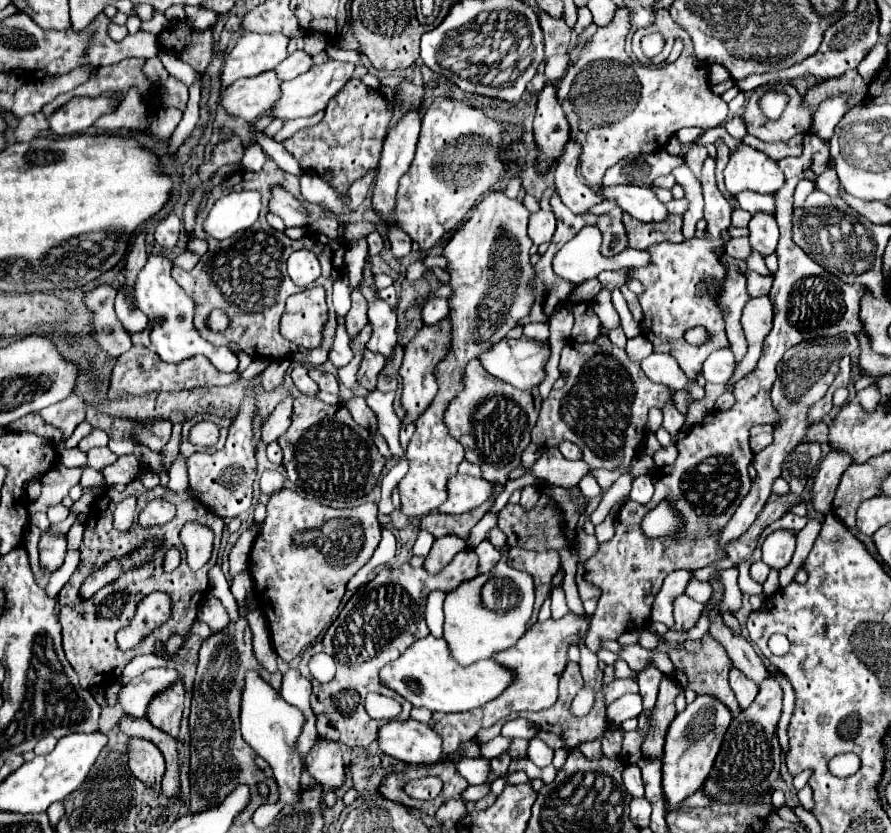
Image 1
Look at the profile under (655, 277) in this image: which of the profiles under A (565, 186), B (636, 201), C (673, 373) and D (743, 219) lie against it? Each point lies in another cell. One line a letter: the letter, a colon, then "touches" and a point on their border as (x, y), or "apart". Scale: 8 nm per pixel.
A: apart
B: apart
C: touches (677, 364)
D: touches (730, 217)

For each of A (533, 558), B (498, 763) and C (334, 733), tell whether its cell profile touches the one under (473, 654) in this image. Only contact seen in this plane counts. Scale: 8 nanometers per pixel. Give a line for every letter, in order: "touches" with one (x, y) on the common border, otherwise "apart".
A: touches (533, 590)
B: apart
C: touches (462, 583)

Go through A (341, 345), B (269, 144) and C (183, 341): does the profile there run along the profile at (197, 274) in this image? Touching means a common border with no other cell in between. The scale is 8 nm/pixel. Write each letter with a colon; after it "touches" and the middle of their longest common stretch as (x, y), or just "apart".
A: touches (333, 341)
B: touches (276, 163)
C: touches (195, 312)

